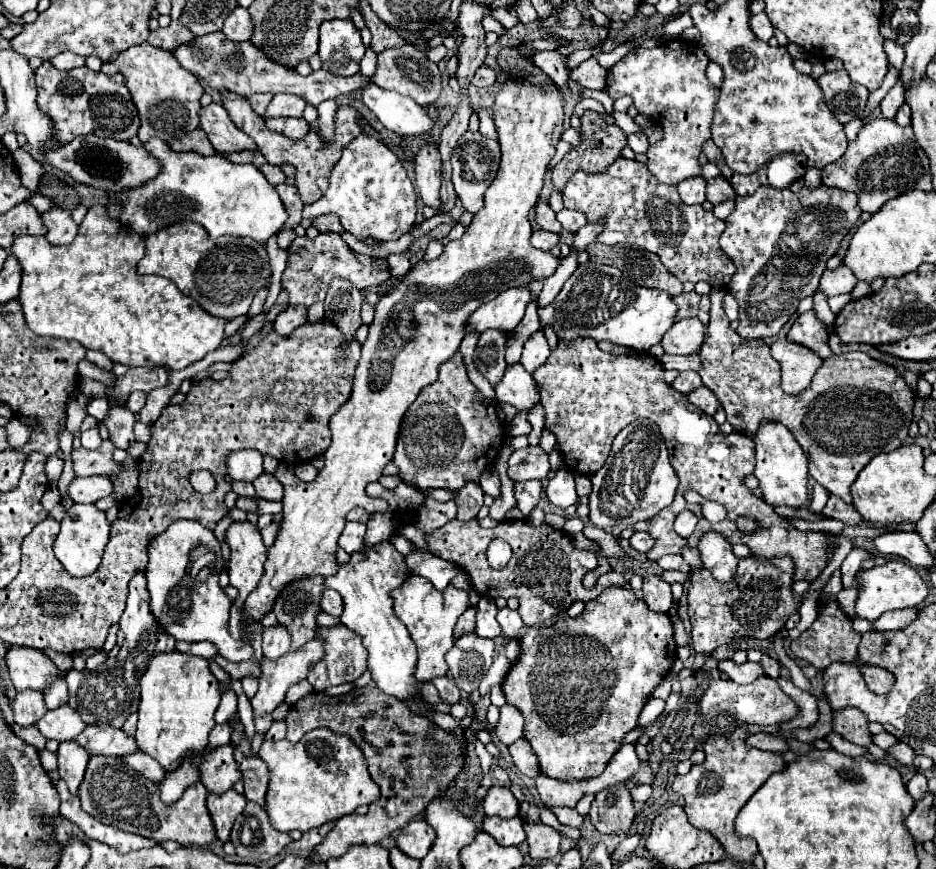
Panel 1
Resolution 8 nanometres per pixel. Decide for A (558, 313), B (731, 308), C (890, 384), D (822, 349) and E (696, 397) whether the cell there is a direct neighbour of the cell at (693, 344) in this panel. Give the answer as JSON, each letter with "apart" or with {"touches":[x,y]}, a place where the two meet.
{"A":{"touches":[667,331]},"B":"apart","C":{"touches":[703,339]},"D":"apart","E":"apart"}

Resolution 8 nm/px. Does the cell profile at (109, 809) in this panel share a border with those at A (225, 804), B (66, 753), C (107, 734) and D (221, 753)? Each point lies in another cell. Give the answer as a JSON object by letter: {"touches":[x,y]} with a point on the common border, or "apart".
{"A":{"touches":[210,817]},"B":{"touches":[83,774]},"C":{"touches":[108,754]},"D":{"touches":[204,785]}}

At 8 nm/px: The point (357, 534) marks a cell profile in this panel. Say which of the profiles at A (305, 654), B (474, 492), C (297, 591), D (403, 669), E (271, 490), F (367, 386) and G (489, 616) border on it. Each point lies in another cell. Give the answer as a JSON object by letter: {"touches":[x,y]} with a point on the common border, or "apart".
{"A":"apart","B":"apart","C":"apart","D":{"touches":[358,551]},"E":"apart","F":{"touches":[340,533]},"G":"apart"}

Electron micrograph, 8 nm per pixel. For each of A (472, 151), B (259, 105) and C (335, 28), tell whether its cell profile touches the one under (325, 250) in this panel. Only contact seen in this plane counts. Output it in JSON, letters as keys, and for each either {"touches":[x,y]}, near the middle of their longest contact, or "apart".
{"A":"apart","B":"apart","C":"apart"}

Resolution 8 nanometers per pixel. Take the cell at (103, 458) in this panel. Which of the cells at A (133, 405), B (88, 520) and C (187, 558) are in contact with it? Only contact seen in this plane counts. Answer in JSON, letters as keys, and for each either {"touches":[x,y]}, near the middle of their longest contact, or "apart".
{"A":"apart","B":"apart","C":"apart"}

